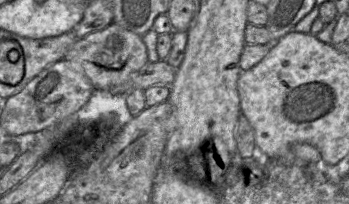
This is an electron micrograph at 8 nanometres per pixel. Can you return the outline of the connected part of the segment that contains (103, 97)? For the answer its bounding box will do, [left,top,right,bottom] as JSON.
[76,90,130,123]

